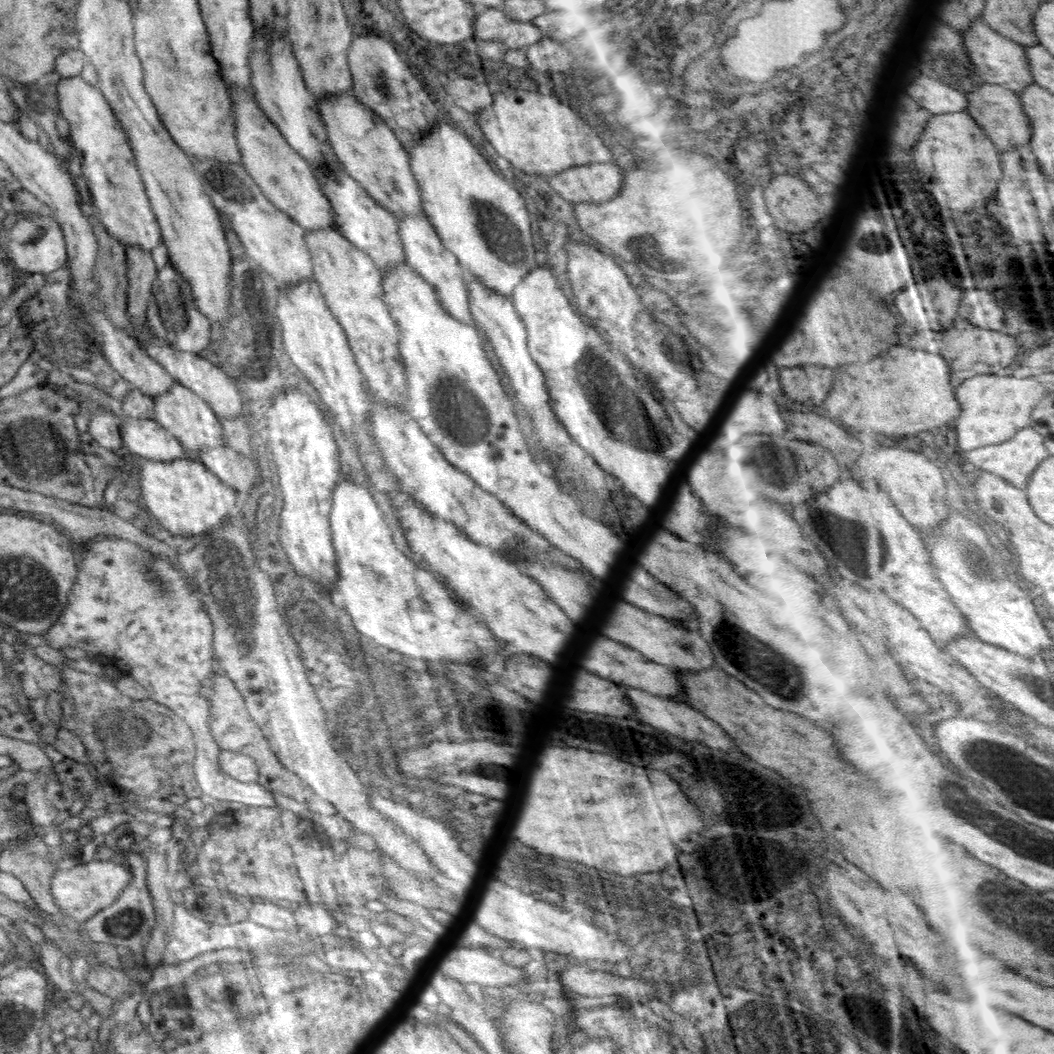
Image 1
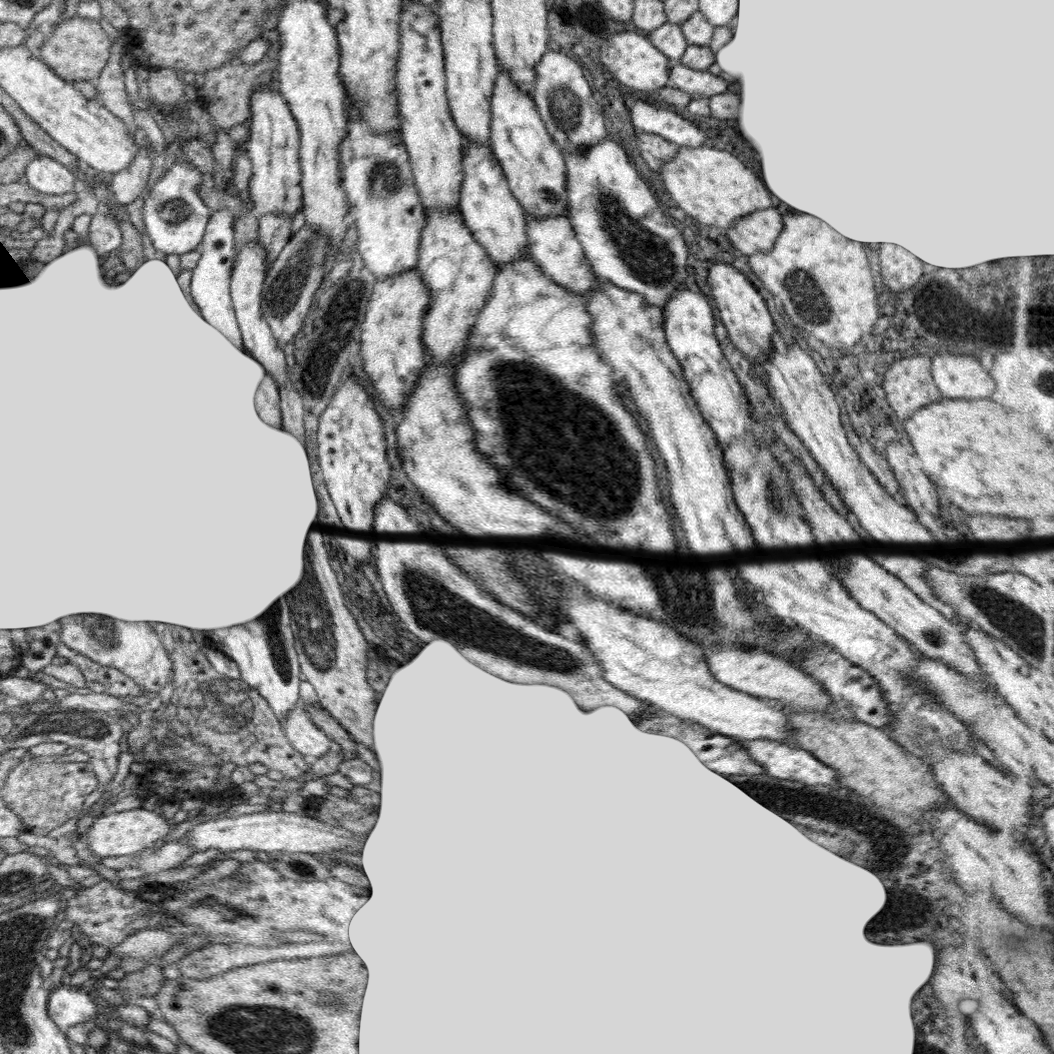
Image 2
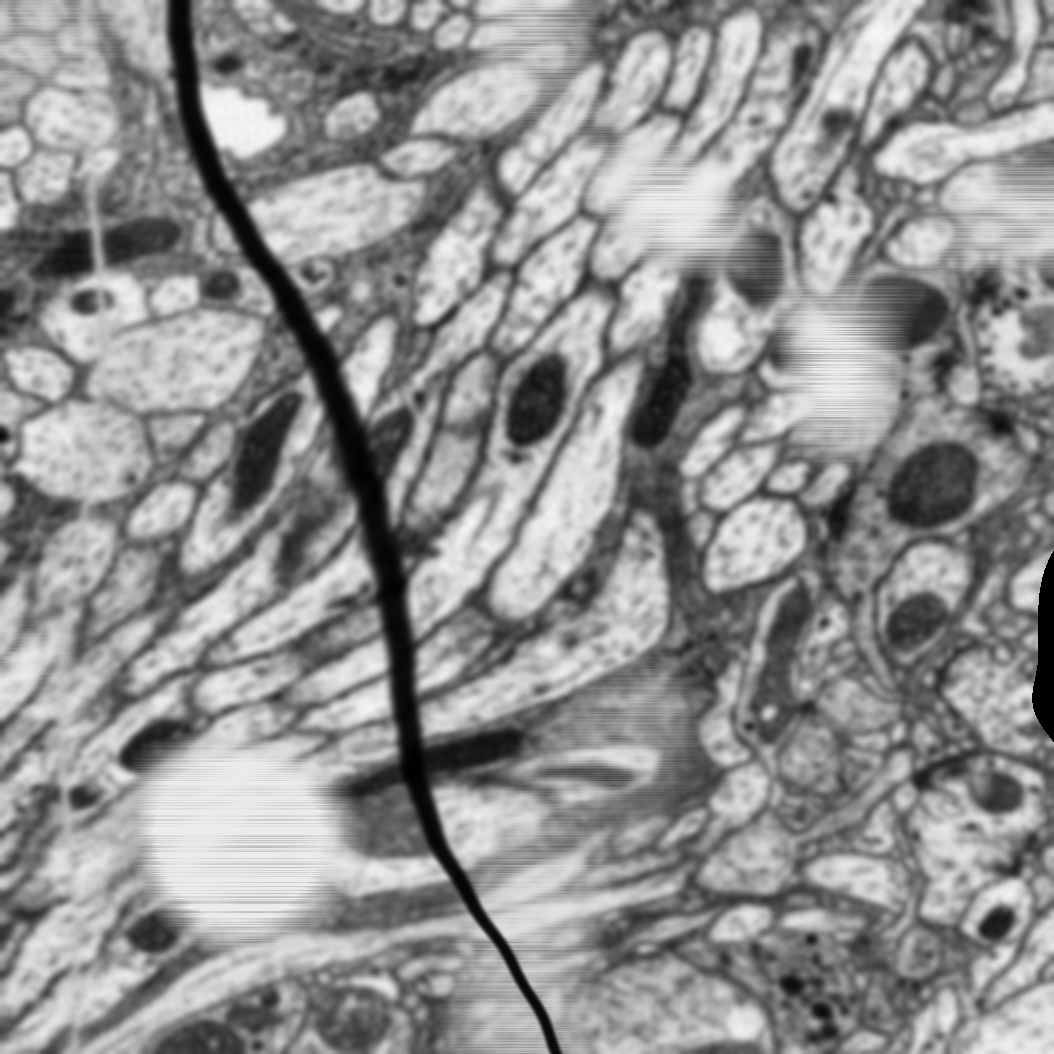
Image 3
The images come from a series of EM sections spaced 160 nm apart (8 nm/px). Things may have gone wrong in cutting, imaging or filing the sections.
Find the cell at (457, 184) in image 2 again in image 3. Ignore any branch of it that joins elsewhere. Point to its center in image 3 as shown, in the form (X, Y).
(624, 238)

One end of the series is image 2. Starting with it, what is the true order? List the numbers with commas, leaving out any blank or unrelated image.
2, 1, 3

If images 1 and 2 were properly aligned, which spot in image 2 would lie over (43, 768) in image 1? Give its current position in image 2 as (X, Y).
(149, 730)

